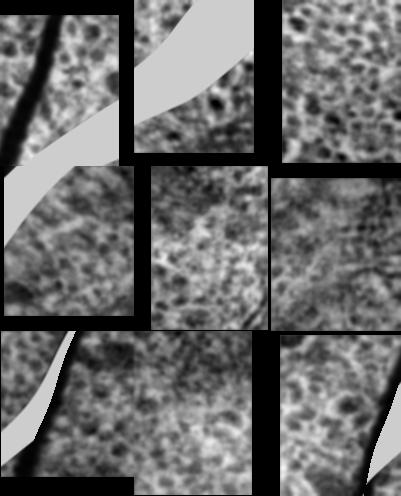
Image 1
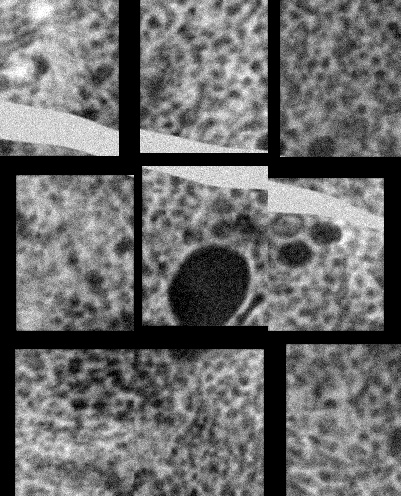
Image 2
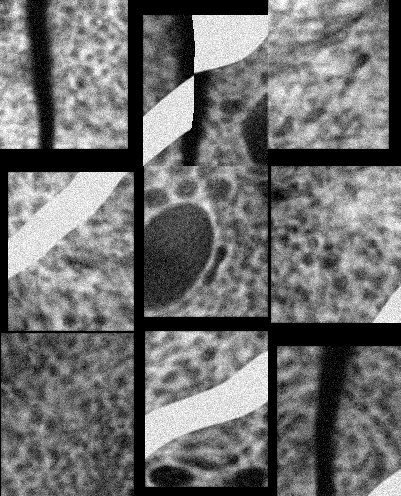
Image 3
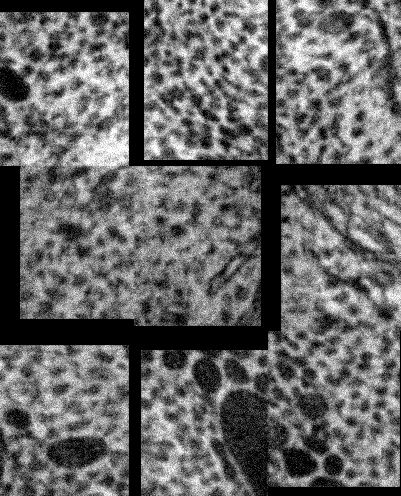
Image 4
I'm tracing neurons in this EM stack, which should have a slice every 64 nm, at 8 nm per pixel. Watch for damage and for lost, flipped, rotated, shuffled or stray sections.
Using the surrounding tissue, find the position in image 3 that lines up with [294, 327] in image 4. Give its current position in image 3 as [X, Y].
[376, 125]

